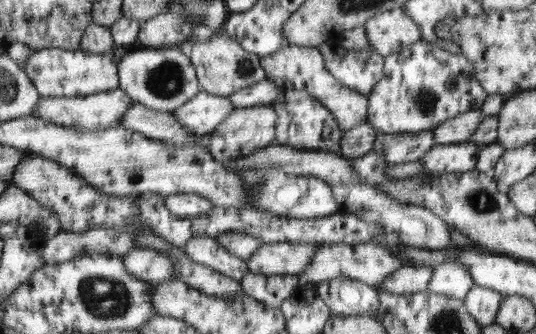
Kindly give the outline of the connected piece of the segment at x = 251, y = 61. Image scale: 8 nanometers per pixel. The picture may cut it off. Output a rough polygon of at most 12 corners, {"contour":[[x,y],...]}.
{"contour":[[217,35],[194,42],[202,91],[229,96],[268,78],[240,44]]}

